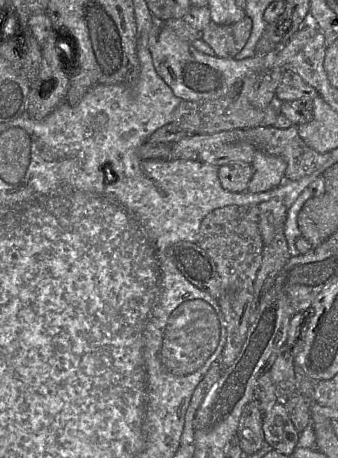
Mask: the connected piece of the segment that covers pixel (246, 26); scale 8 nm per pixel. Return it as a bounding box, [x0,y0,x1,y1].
[201,16,252,58]

